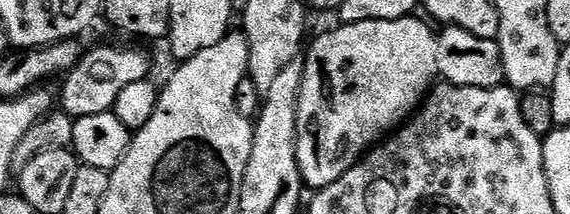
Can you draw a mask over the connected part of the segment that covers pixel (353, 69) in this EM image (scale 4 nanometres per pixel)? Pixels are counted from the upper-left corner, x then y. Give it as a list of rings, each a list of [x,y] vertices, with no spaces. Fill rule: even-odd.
[[[417,16],[351,22],[338,25],[338,30],[314,40],[309,55],[303,58],[305,71],[297,113],[297,163],[301,169],[301,181],[306,187],[313,186],[314,191],[319,191],[335,184],[339,176],[361,161],[370,147],[380,143],[420,107],[438,77],[437,39],[435,30],[432,30],[434,27],[429,26],[424,26]]]

